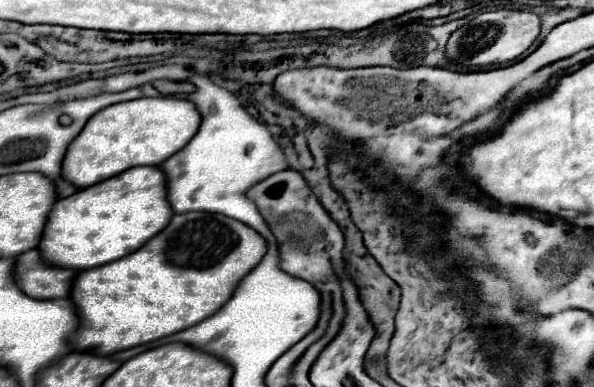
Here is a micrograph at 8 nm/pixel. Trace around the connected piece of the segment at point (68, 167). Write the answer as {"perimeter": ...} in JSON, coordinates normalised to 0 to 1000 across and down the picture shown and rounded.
{"perimeter":[[[295,245],[237,251],[194,266],[160,292],[116,375],[106,411],[106,457],[133,488],[177,468],[231,426],[271,426],[325,359],[338,323],[338,292],[318,256]]]}

